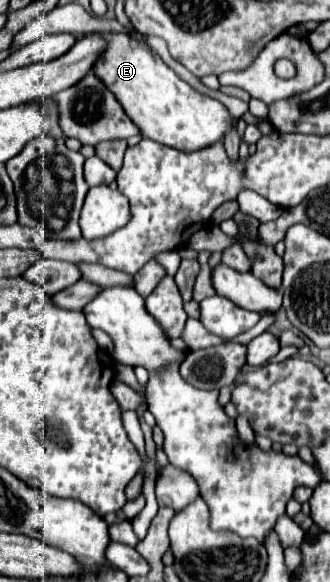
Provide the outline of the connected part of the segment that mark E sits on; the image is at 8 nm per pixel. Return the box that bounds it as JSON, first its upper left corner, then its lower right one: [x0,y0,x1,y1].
[93,31,231,151]

